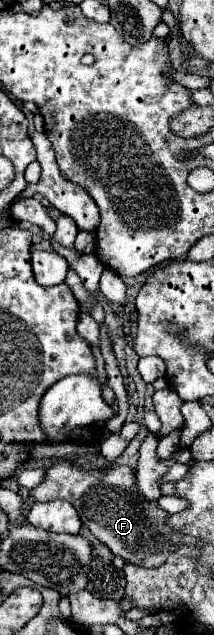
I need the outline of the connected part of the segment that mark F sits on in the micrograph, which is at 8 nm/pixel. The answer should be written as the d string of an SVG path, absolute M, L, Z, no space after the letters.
M61 460L47 470L45 482L31 490L31 496L37 502L49 502L57 498L69 500L93 536L99 538L115 556L133 566L157 568L179 546L193 544L193 536L167 526L167 512L159 508L157 500L147 500L141 496L137 490L135 472L129 466L117 466L111 470L85 470L71 460Z

